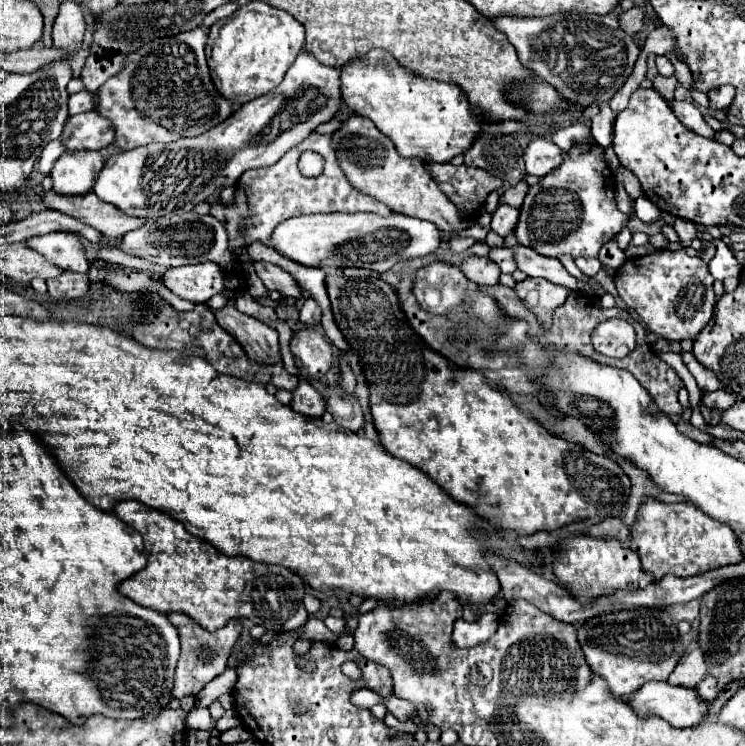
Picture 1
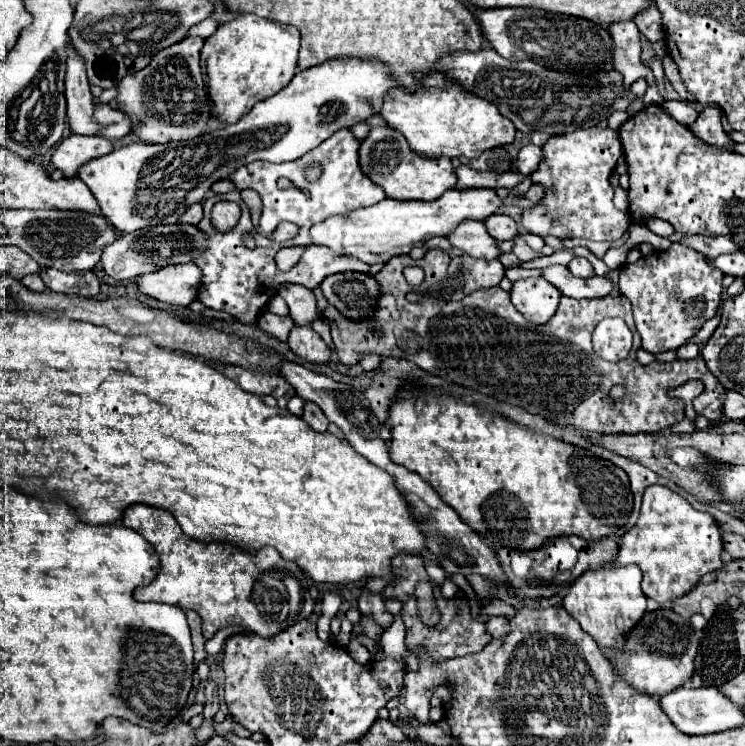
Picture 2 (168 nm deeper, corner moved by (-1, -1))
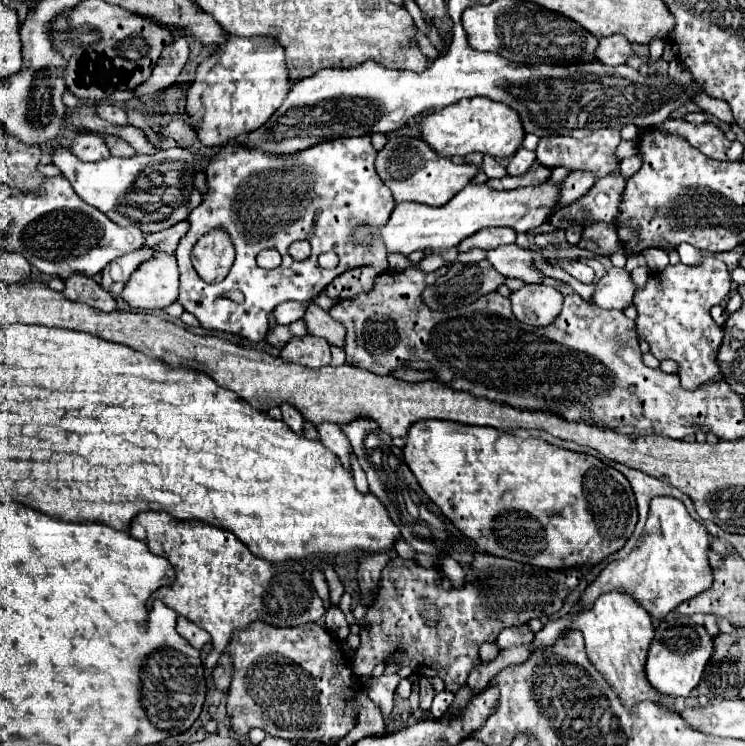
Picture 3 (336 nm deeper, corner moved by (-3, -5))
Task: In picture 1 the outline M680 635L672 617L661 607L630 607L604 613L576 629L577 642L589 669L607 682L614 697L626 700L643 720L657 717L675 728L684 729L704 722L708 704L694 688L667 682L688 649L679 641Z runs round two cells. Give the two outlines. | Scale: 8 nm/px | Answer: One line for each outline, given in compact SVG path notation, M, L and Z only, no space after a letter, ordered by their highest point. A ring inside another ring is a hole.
M630 607L604 613L576 629L577 642L591 672L607 682L614 697L626 701L649 681L667 682L688 649L679 641L680 635L672 617L661 607Z
M649 681L645 683L634 692L634 695L631 695L627 702L633 708L633 712L641 719L657 717L680 729L699 725L704 722L706 714L708 714L708 704L697 695L694 688L675 686L666 681Z

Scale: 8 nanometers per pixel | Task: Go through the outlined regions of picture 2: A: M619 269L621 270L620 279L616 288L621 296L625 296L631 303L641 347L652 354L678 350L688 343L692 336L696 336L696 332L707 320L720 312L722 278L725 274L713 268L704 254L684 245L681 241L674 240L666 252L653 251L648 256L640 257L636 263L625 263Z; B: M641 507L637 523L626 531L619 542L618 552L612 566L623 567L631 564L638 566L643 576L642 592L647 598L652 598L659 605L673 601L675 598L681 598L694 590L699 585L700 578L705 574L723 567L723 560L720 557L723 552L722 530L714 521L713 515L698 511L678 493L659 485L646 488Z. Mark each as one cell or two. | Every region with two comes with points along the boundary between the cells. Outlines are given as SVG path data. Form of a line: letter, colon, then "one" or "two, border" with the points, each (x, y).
A: one
B: one

